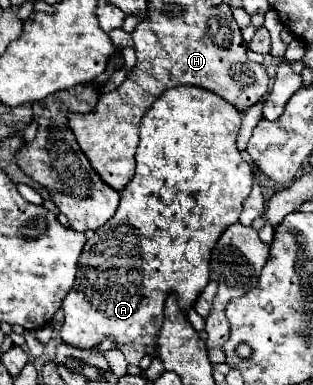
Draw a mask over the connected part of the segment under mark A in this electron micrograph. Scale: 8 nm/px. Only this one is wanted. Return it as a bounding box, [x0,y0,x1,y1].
[60,86,252,366]

